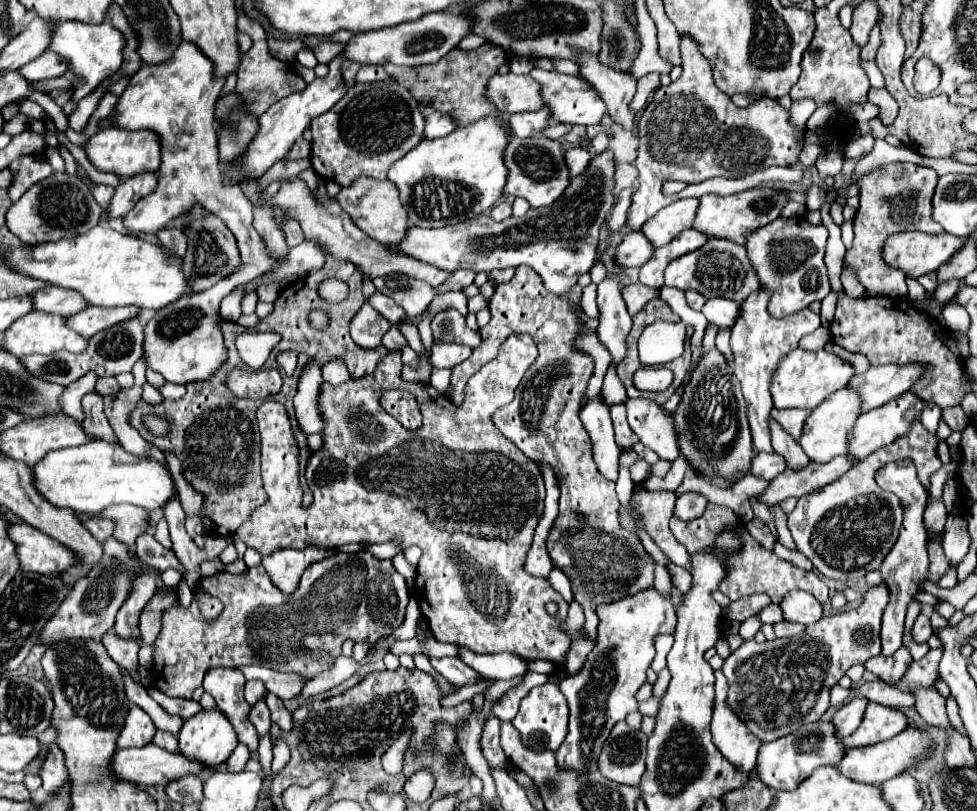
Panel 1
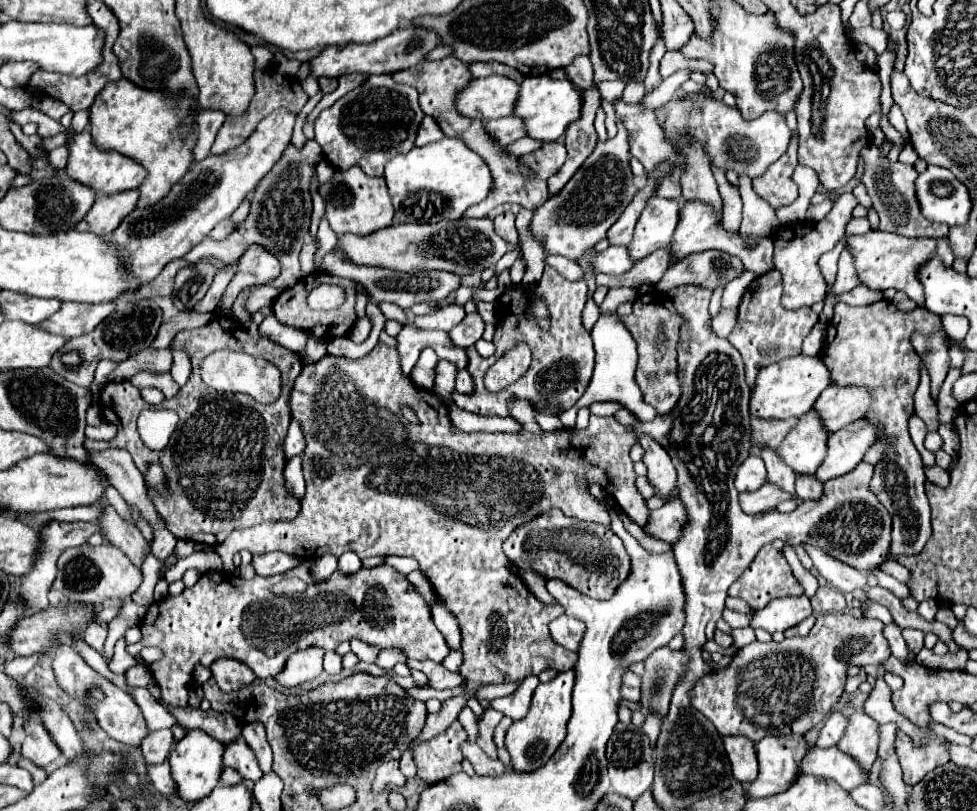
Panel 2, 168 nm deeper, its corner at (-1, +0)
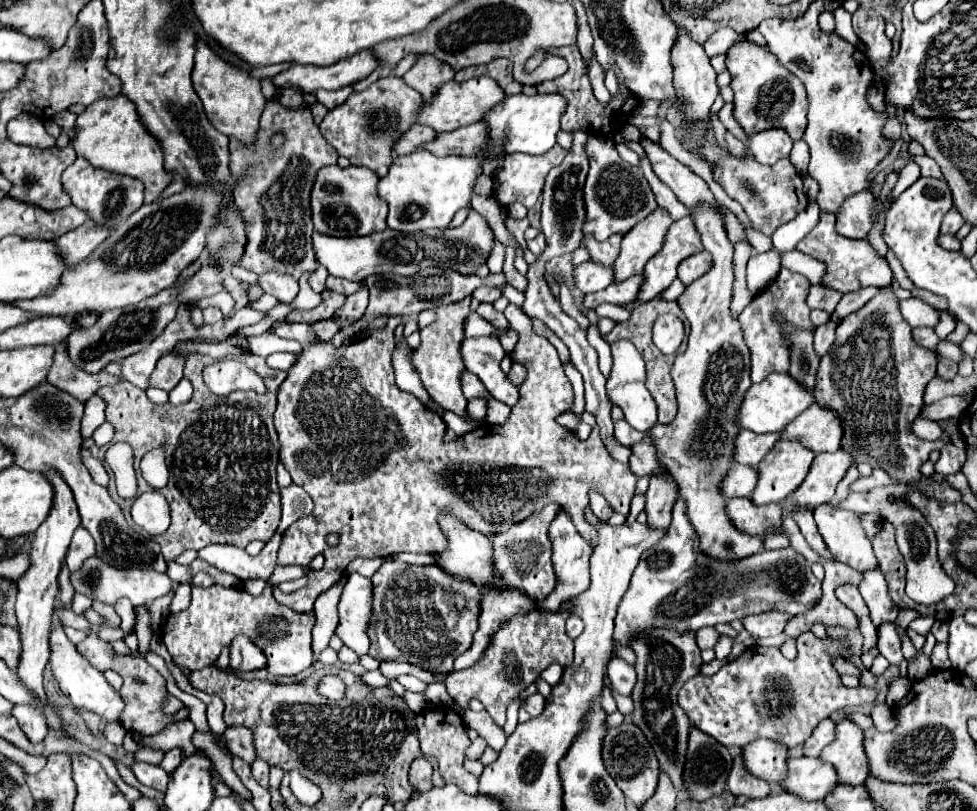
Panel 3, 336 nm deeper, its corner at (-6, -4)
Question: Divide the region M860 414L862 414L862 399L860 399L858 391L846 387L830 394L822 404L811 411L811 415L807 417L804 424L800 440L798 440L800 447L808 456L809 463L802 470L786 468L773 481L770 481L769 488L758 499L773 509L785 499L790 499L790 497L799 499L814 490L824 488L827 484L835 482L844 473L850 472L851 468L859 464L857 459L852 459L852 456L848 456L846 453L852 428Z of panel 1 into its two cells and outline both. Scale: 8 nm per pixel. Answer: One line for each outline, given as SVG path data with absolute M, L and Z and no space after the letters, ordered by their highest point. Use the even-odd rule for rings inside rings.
M851 387L840 388L814 408L811 415L807 417L802 435L798 440L808 460L812 463L827 463L834 456L846 455L852 428L860 414L862 414L862 399L859 392Z
M839 455L827 463L809 461L802 470L792 470L788 467L770 481L769 488L758 499L773 509L785 499L799 499L814 490L824 488L844 473L850 472L856 464L859 464L859 461L852 459L852 456Z

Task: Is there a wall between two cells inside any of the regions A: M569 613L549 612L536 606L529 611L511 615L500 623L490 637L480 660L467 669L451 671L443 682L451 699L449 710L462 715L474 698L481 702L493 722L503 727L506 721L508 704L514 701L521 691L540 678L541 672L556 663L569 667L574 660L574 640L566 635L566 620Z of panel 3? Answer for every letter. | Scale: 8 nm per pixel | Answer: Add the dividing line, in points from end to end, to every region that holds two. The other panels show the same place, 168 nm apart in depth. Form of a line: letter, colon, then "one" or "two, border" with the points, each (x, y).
A: one

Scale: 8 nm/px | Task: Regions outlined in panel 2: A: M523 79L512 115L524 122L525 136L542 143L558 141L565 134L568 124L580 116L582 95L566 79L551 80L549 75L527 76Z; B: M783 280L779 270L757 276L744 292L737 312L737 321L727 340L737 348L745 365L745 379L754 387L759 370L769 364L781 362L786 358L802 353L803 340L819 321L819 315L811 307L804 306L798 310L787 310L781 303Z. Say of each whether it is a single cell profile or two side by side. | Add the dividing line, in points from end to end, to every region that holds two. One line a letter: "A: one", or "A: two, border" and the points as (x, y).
A: one
B: one

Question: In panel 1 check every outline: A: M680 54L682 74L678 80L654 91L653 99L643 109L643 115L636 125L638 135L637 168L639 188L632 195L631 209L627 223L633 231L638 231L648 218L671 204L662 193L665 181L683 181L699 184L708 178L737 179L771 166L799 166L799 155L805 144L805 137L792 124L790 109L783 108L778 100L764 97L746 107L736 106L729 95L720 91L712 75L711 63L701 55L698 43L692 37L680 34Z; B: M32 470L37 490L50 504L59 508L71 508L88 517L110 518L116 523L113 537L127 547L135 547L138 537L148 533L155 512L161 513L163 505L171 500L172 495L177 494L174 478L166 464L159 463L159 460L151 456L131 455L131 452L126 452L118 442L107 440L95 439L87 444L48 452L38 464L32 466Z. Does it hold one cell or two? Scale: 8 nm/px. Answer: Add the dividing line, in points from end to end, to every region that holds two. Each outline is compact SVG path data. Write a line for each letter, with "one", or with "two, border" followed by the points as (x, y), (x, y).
A: one
B: two, border (153, 514), (143, 507), (123, 502), (107, 507), (100, 515)

